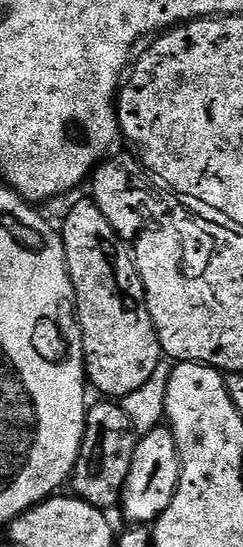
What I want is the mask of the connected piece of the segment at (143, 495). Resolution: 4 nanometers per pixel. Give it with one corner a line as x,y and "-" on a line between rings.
161,426
143,433
137,439
134,462
130,462
130,474
126,474
124,489
120,492
119,507
132,526
148,526
155,522
174,502
174,494
180,481
180,455
174,442
172,429

